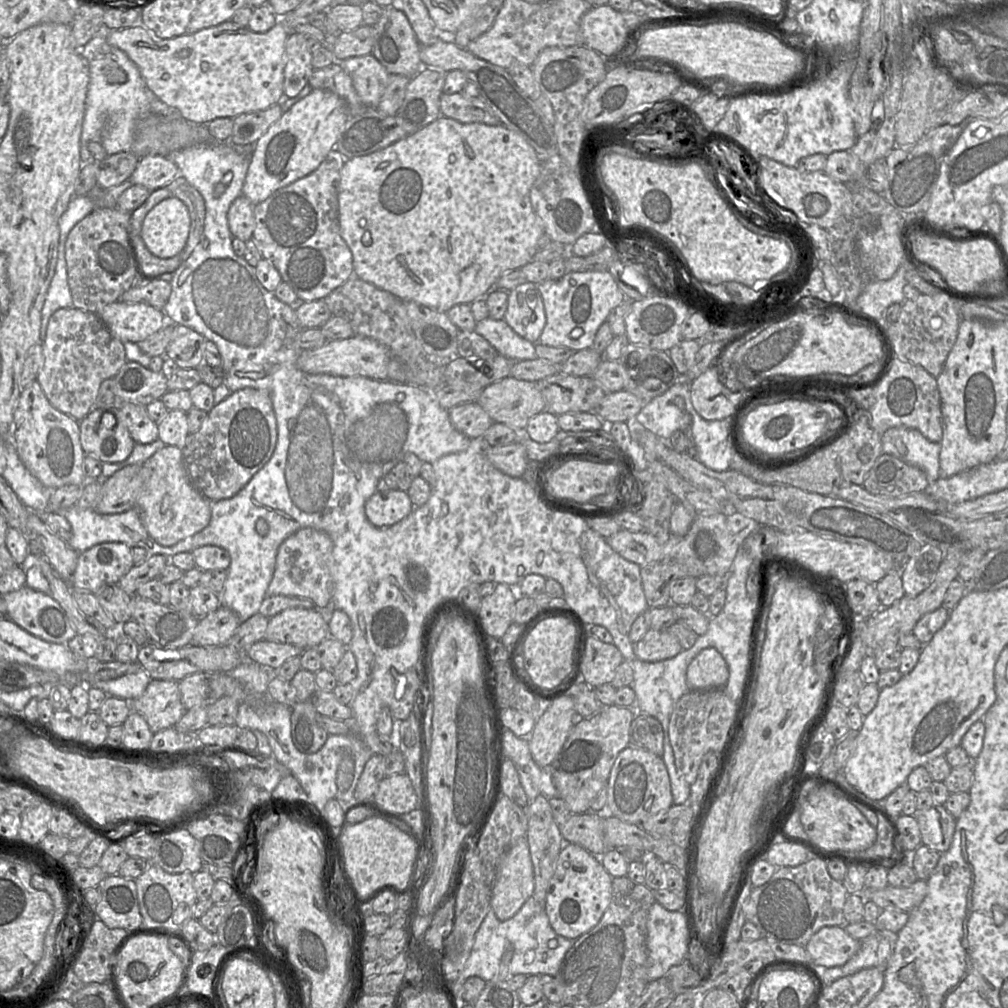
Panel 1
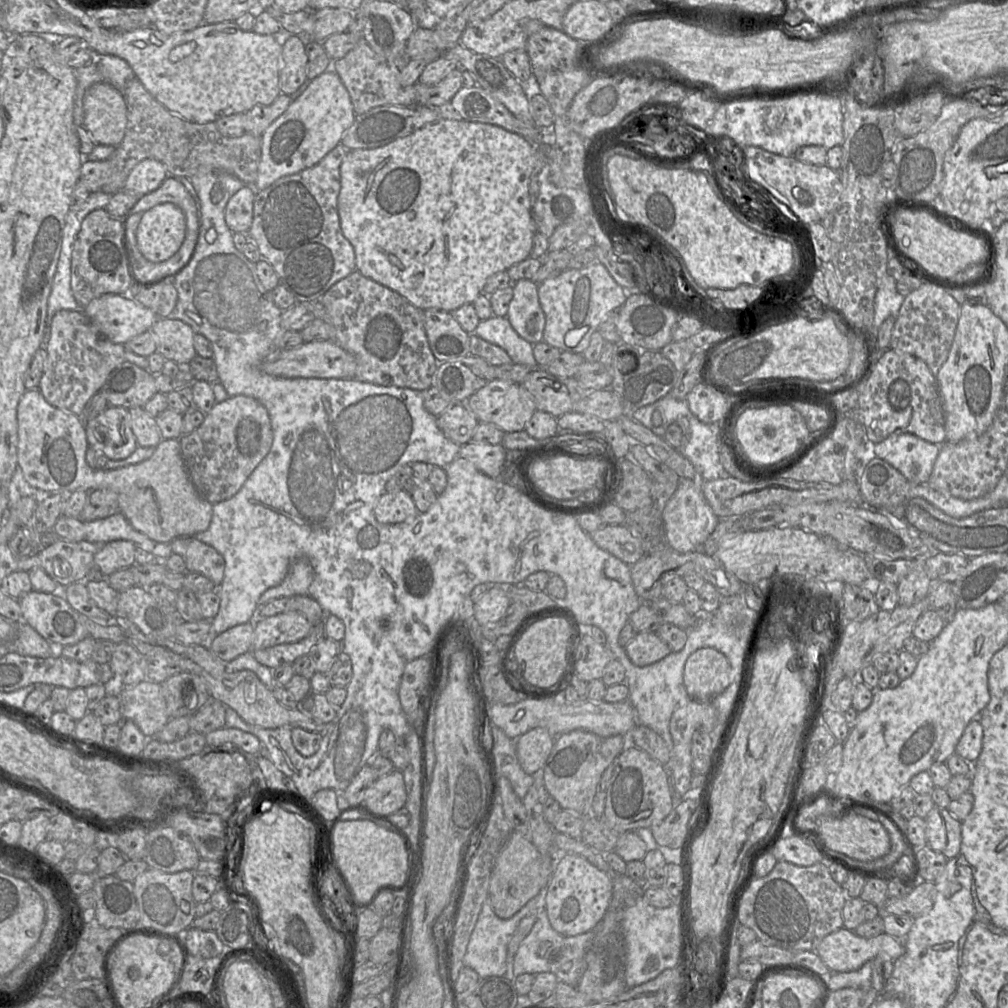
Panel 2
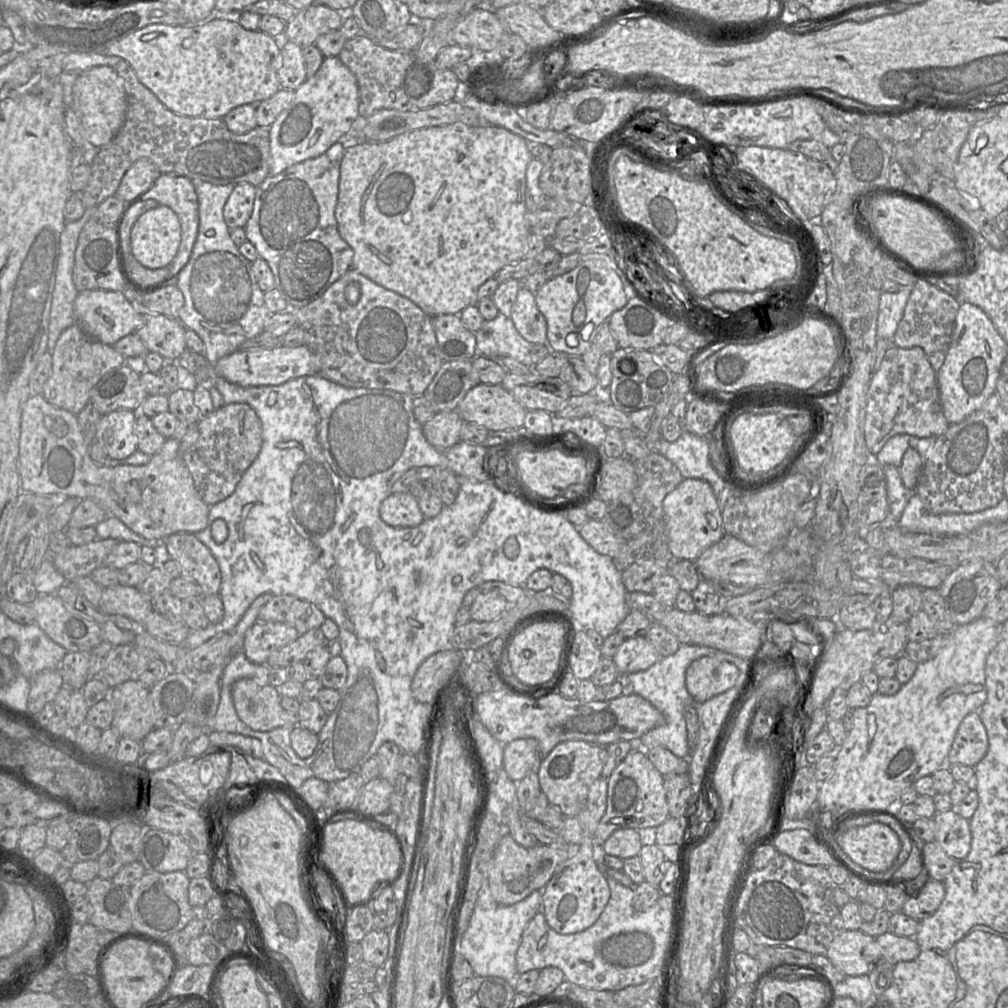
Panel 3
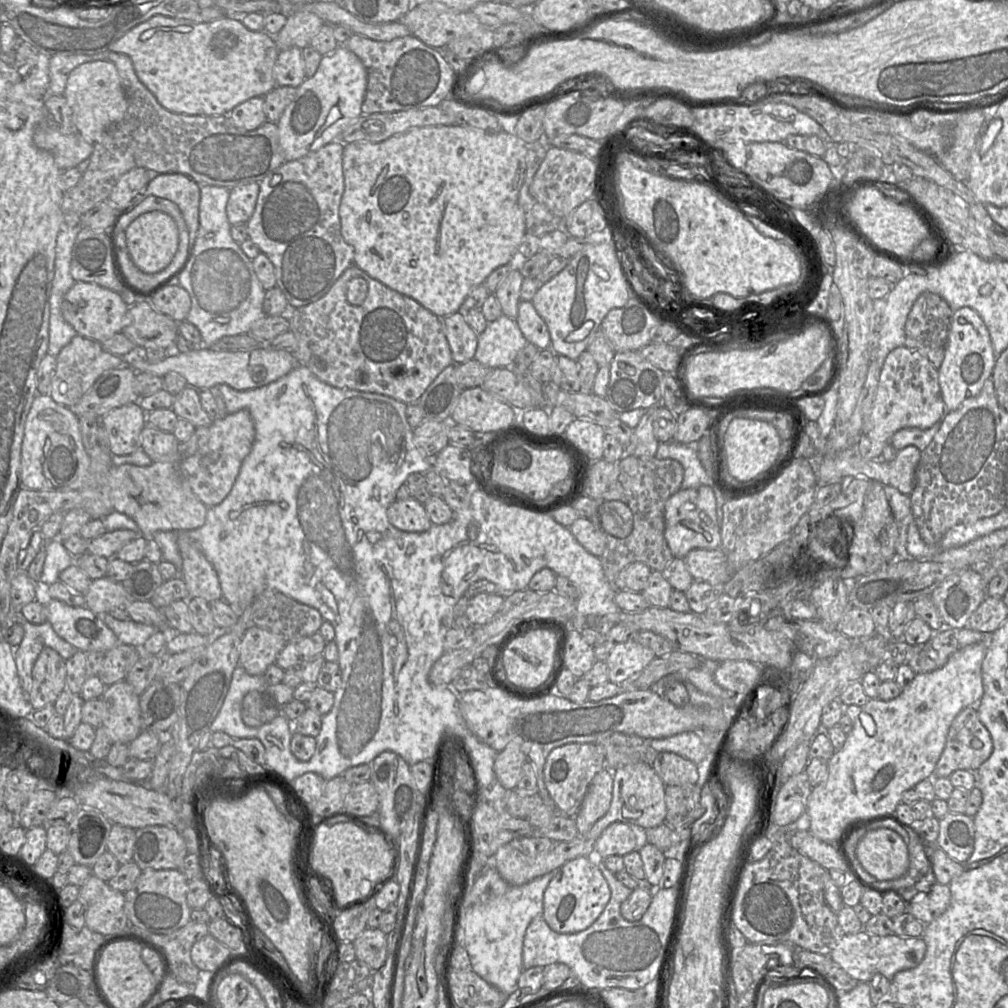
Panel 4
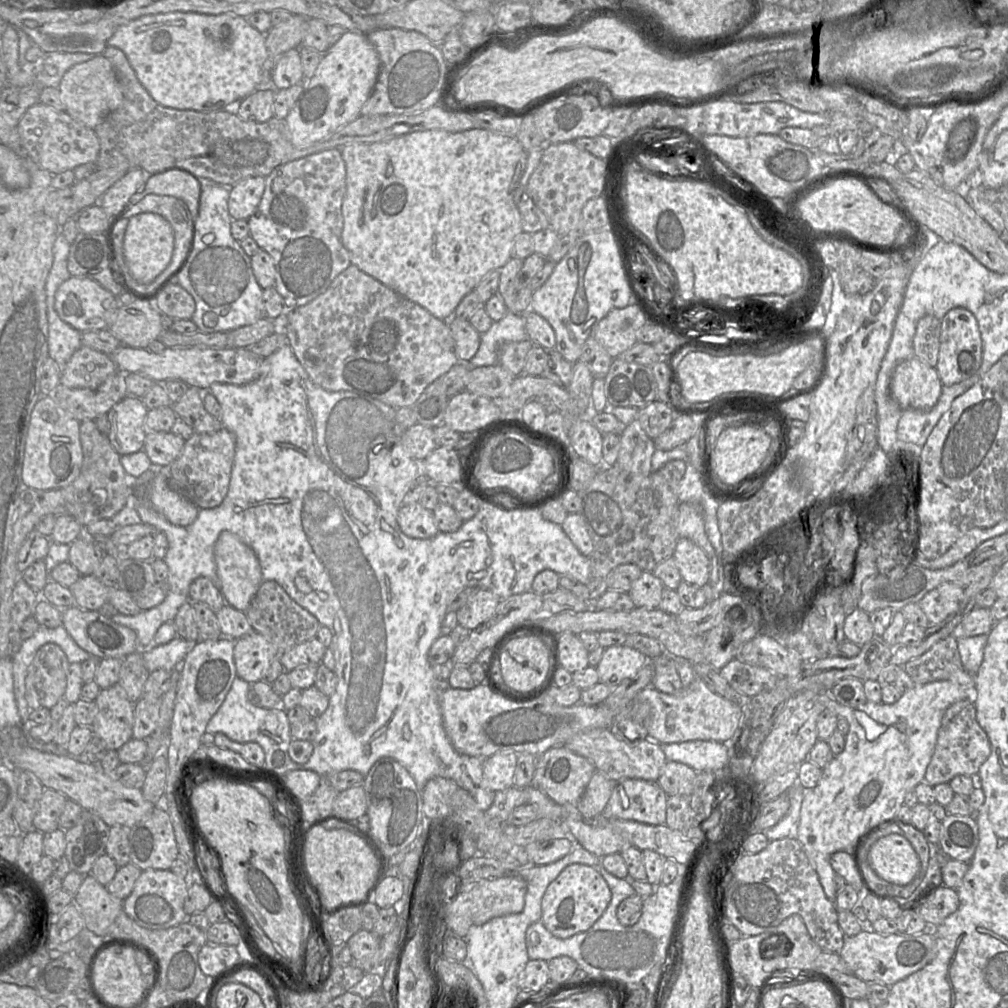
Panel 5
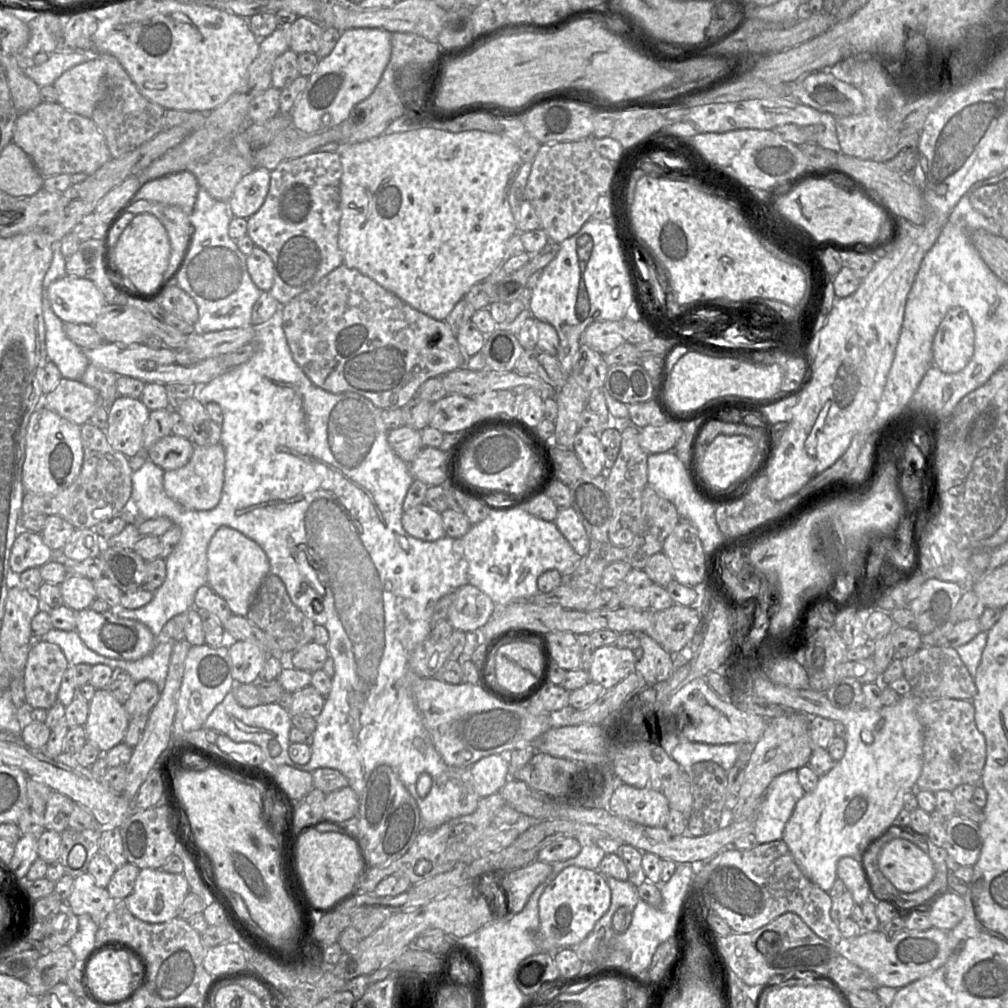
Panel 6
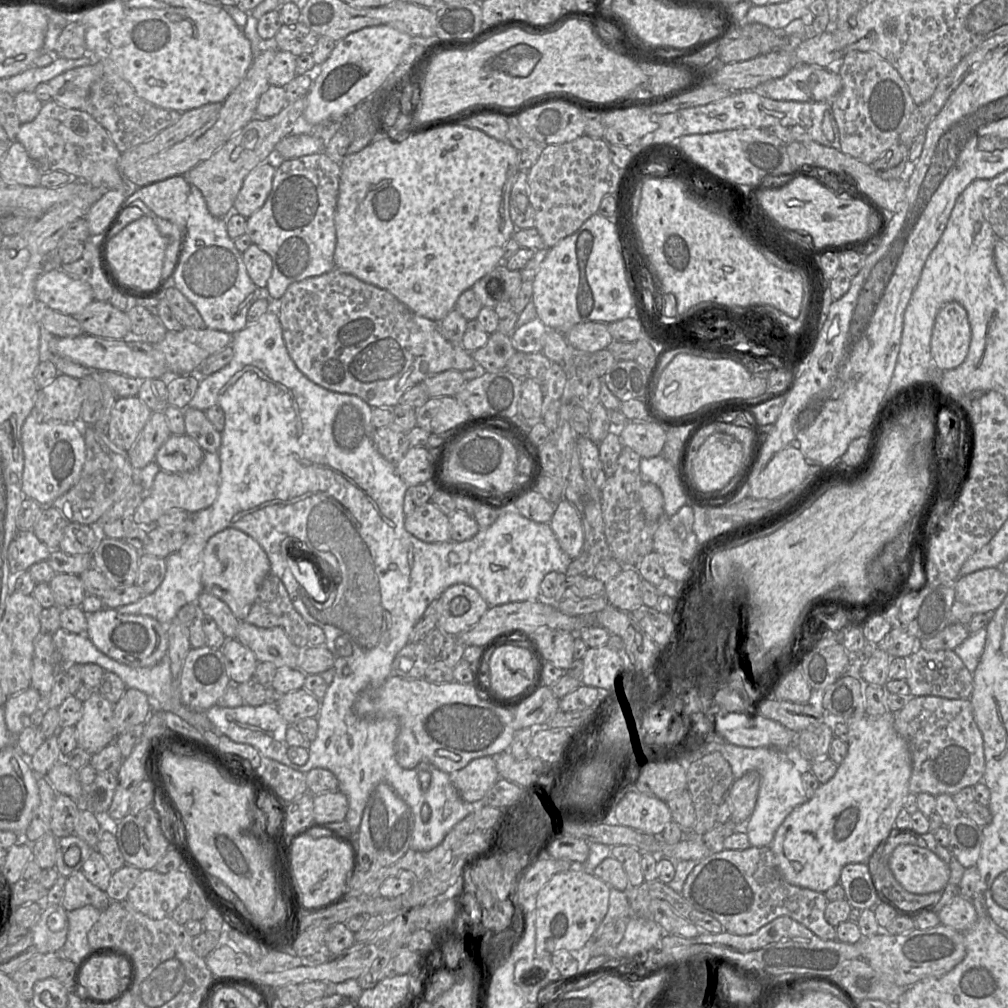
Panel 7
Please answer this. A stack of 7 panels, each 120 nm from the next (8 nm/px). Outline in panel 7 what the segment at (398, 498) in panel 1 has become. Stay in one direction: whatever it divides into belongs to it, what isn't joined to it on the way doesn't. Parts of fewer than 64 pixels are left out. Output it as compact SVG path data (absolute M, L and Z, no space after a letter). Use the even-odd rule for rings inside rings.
M432 502L405 516L405 529L424 542L445 542L450 538L449 517Z

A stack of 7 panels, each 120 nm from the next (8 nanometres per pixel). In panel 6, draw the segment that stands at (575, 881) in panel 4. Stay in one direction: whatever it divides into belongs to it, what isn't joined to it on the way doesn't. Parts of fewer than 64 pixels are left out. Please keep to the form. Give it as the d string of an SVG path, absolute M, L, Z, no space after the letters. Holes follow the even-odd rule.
M578 866L563 869L539 899L542 951L558 951L582 942L611 905L611 890L594 870Z

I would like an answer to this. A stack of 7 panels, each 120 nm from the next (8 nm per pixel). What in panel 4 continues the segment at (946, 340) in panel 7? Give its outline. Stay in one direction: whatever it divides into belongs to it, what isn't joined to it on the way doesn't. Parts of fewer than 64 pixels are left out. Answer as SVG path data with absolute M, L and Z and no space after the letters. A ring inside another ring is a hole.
M970 307L954 311L945 356L938 369L938 382L947 412L957 410L966 399L979 395L986 380L992 378L995 361L989 331L981 316Z

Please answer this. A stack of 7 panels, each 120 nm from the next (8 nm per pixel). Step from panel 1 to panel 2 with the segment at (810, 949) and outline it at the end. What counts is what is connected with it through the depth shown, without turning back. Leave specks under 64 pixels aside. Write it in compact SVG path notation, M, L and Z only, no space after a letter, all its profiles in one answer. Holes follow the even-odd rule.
M843 927L824 937L816 953L832 972L849 972L858 970L879 953L886 953L897 960L905 953L905 945L903 939L896 939L885 932L863 938Z

